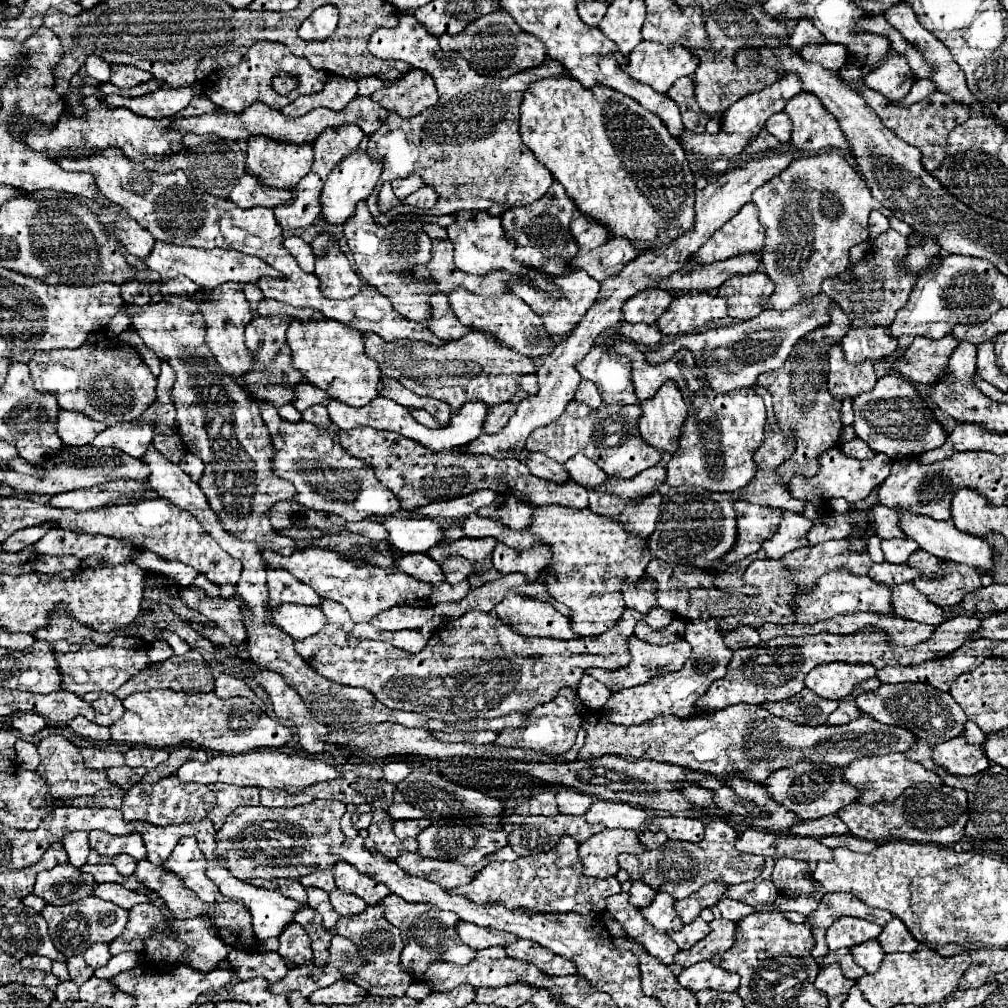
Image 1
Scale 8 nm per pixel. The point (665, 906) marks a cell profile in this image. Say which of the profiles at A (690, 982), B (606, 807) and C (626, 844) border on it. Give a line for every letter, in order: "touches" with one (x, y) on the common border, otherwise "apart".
A: apart
B: apart
C: apart

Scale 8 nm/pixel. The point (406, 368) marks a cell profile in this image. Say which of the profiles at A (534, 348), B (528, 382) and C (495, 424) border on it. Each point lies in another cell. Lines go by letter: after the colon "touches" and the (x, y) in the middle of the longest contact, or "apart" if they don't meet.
A: touches (504, 343)
B: touches (523, 373)
C: touches (500, 403)

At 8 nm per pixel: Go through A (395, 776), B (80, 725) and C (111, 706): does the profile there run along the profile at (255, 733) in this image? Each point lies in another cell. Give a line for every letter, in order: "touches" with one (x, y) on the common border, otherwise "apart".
A: apart
B: touches (109, 732)
C: touches (121, 714)

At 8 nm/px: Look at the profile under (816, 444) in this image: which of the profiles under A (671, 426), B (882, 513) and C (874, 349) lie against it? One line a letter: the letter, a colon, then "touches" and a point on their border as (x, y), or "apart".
A: apart
B: apart
C: touches (845, 333)

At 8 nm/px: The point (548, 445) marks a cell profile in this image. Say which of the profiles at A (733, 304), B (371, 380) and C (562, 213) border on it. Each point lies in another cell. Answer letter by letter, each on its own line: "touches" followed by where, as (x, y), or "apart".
A: apart
B: apart
C: apart

